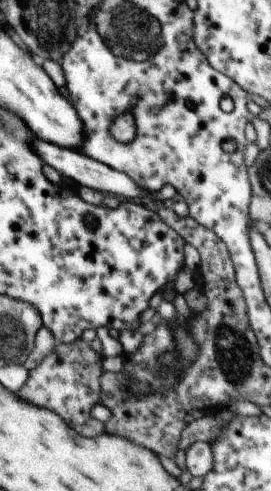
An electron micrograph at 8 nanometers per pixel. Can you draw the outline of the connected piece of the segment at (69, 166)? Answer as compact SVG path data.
M35 137L35 148L38 149L39 156L41 156L53 170L57 171L61 177L71 179L77 187L84 186L91 190L96 190L99 193L112 194L115 198L122 200L137 198L148 194L141 188L138 188L136 183L133 183L125 174L112 170L101 162L85 157L79 150L60 148L49 142L43 142L43 140L39 140L37 137Z

